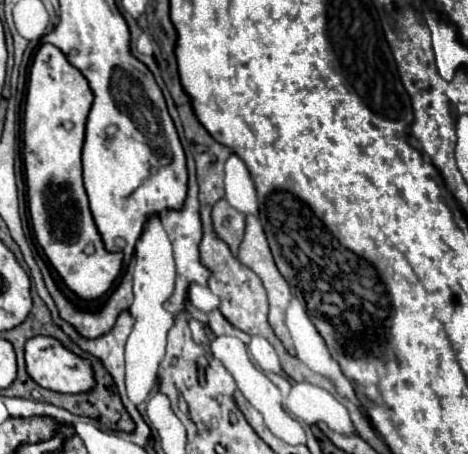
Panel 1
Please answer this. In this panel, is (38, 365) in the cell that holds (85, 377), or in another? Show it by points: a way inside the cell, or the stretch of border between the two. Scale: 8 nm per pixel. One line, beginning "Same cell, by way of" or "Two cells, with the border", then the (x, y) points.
Same cell, by way of (60, 369)

